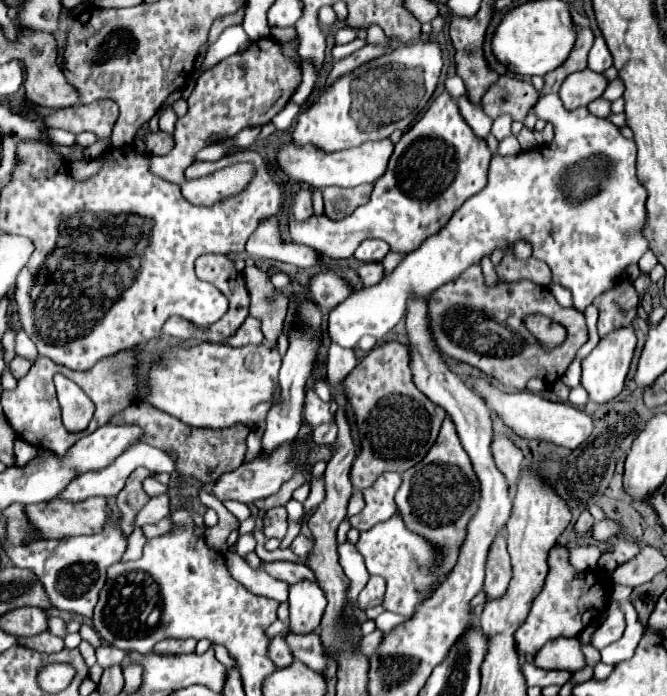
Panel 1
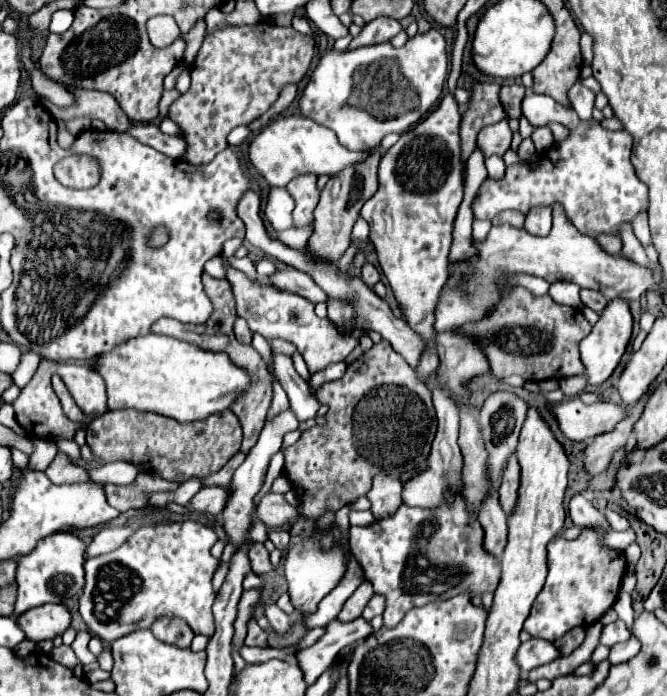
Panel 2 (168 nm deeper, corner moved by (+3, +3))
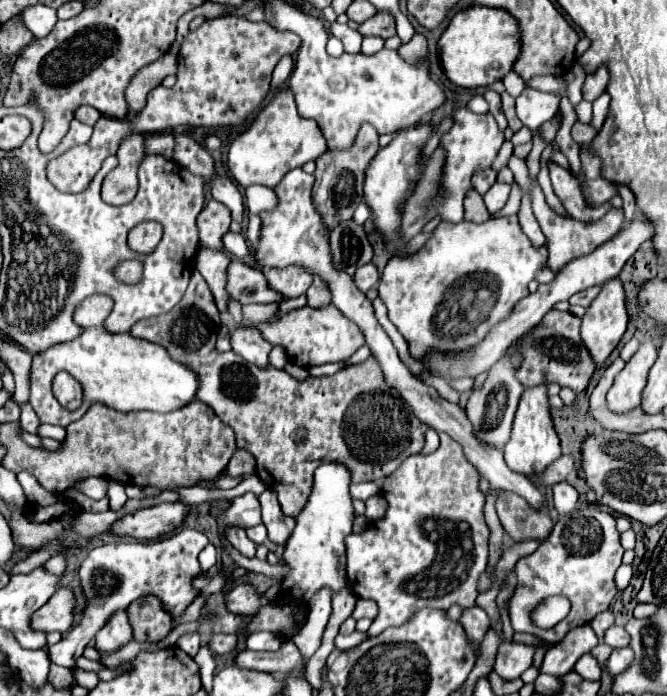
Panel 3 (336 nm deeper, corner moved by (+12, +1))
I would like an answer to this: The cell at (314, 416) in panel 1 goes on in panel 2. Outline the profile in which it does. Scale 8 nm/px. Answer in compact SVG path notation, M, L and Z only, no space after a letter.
M273 355L273 367L275 375L279 377L285 393L289 395L291 407L299 421L315 419L319 411L319 401L315 399L313 391L309 389L309 383L295 371L293 361L289 355Z

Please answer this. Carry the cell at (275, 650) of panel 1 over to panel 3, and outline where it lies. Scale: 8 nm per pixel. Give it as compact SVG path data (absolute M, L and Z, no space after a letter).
M212 635L208 639L208 647L212 653L230 653L236 647L236 635Z

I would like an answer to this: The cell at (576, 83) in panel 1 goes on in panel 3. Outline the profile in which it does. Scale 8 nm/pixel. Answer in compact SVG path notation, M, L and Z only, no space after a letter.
M600 65L594 73L586 75L584 87L582 87L582 97L586 101L594 101L598 95L602 95L606 91L606 85L610 81L610 73L606 65Z

